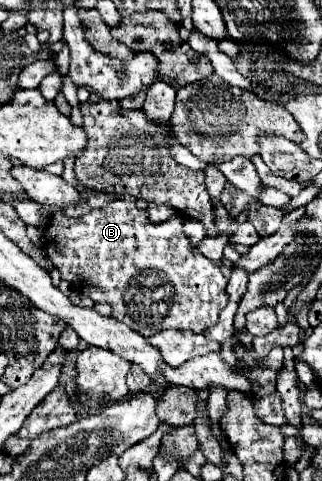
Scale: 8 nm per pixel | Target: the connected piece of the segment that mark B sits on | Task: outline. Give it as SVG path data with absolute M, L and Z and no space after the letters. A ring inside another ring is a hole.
M116 200L106 208L93 209L80 218L70 218L62 210L55 212L48 220L42 244L52 264L60 270L62 280L66 280L72 290L90 296L94 302L108 302L112 306L112 318L124 322L128 328L142 332L146 338L168 328L192 330L194 334L200 334L218 322L218 314L228 304L226 278L218 264L202 256L198 248L190 244L183 224L182 216L173 216L163 224L153 225L146 220L146 212L136 208L135 203ZM136 278L138 286L132 286ZM130 288L138 292L138 302L124 300L124 294Z

